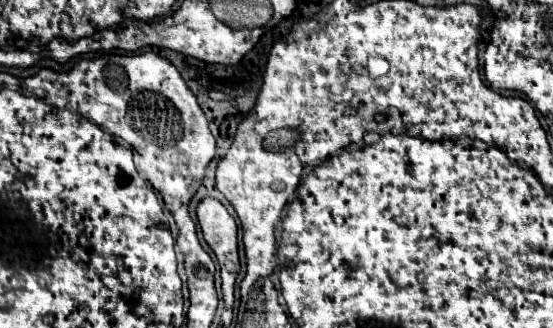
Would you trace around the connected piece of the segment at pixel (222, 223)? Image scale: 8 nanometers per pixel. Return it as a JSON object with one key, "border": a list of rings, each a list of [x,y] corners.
{"border":[[[204,198],[198,204],[198,222],[204,234],[204,240],[214,250],[220,272],[222,272],[222,294],[226,308],[232,310],[234,304],[234,282],[240,270],[238,260],[238,224],[234,216],[216,200],[216,198]]]}

